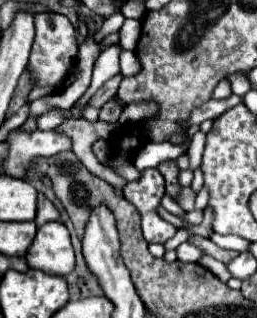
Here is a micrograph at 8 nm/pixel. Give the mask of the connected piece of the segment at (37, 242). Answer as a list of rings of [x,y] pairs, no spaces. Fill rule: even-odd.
[[[47,222],[39,226],[25,258],[29,268],[43,270],[55,276],[67,276],[75,268],[75,254],[65,224]]]

